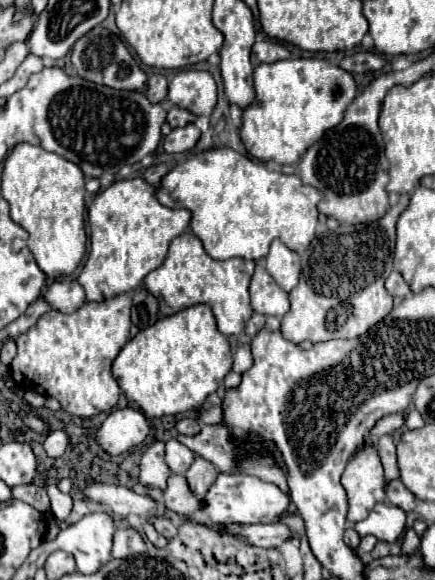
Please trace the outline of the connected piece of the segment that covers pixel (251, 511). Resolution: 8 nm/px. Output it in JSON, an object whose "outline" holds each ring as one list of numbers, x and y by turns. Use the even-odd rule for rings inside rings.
{"outline":[[219,473,217,481,207,491,205,499,205,513,213,525,227,525,227,523,273,523,277,521,289,507,289,497,279,491,273,483,265,483,257,477,235,473,223,475]]}

